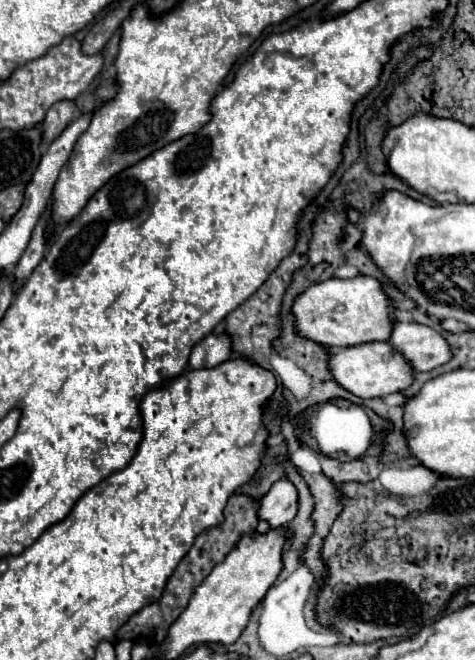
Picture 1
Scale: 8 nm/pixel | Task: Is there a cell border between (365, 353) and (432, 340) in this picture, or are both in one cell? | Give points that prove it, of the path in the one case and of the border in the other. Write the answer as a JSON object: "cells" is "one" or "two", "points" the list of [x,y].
{"cells":"two","points":[[389,341],[401,352],[409,361],[409,364],[413,366],[414,371],[416,371]]}

